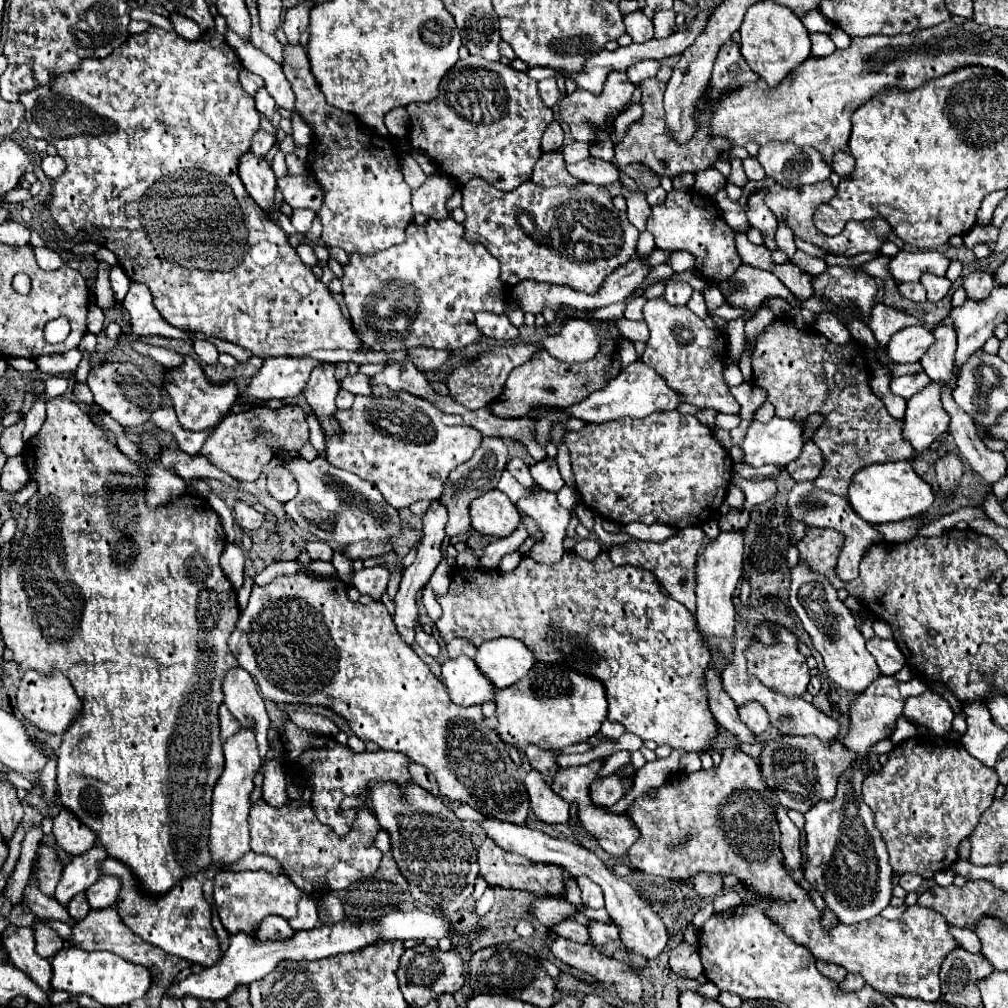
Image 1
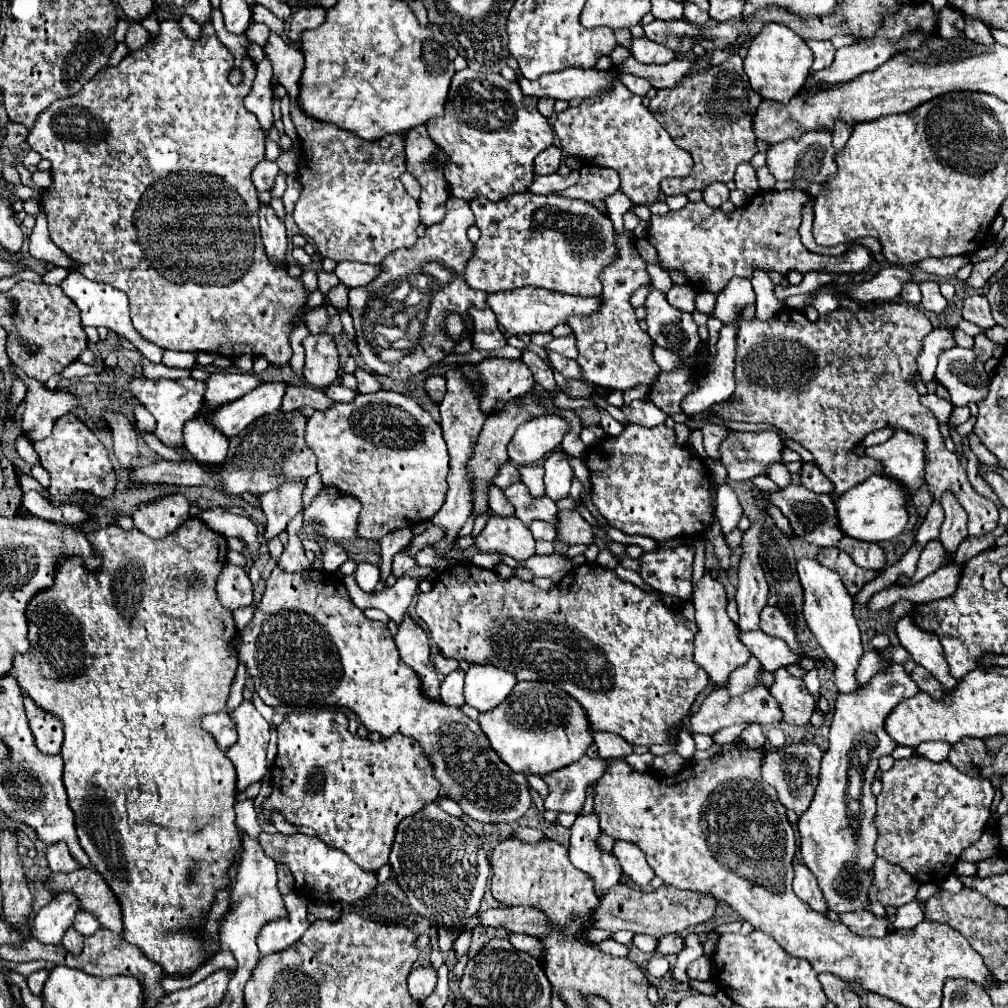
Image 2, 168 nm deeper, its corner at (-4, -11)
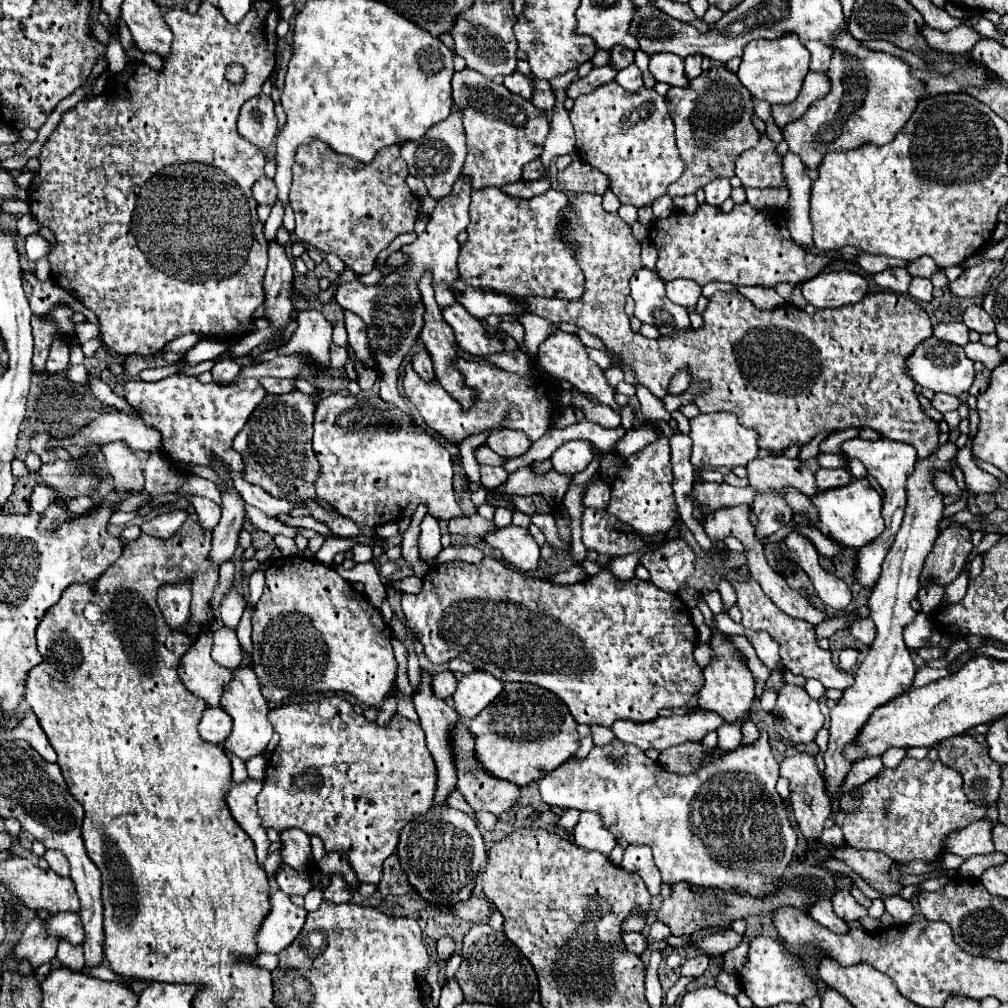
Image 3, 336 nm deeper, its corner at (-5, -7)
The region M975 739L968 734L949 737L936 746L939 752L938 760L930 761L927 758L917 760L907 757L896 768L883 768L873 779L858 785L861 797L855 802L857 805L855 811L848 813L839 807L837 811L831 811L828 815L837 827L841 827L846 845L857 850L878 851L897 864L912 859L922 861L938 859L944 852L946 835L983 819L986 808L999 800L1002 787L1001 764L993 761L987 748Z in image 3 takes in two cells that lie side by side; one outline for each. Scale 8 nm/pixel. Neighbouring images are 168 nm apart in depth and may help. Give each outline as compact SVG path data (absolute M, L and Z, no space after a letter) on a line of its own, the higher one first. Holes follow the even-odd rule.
M968 734L956 735L945 739L945 741L936 746L939 752L938 761L961 775L962 793L965 793L969 804L988 808L989 805L993 805L999 800L999 792L1002 787L1002 779L1000 777L1001 764L993 761L989 757L987 748L980 745L975 739L975 737Z
M907 757L896 768L883 768L873 779L858 785L859 797L855 802L857 808L852 813L844 811L841 807L831 811L828 817L833 819L837 827L843 831L846 845L853 849L878 851L887 855L897 864L919 859L934 861L943 853L946 835L970 826L975 821L983 819L987 809L969 804L965 793L962 793L962 778L957 771L942 765L941 761L929 759L911 759Z

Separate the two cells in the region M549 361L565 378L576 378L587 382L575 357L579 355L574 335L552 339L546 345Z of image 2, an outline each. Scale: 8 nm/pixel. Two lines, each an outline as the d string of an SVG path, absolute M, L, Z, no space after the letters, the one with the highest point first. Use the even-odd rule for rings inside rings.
M574 335L552 339L545 349L559 353L559 355L563 355L569 359L575 359L579 355Z
M547 351L549 361L565 378L576 378L581 381L587 382L586 378L582 375L579 365L575 359L569 359L563 355L559 355L554 351Z

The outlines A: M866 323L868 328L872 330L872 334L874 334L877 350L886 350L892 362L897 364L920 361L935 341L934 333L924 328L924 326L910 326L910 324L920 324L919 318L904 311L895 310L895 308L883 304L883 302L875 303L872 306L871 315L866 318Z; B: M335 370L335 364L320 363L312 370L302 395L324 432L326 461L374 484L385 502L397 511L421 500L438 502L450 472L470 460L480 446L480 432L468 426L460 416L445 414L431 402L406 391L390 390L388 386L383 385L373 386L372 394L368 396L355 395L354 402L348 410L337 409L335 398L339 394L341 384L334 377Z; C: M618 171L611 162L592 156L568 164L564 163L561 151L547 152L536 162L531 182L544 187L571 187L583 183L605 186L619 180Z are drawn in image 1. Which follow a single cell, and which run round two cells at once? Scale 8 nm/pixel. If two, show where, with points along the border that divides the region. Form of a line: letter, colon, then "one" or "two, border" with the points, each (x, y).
A: two, border (909, 326), (901, 327), (889, 339), (886, 346), (887, 350)
B: two, border (336, 408), (333, 416), (339, 425), (340, 431), (337, 435), (325, 437)
C: two, border (565, 163), (565, 168), (583, 182)

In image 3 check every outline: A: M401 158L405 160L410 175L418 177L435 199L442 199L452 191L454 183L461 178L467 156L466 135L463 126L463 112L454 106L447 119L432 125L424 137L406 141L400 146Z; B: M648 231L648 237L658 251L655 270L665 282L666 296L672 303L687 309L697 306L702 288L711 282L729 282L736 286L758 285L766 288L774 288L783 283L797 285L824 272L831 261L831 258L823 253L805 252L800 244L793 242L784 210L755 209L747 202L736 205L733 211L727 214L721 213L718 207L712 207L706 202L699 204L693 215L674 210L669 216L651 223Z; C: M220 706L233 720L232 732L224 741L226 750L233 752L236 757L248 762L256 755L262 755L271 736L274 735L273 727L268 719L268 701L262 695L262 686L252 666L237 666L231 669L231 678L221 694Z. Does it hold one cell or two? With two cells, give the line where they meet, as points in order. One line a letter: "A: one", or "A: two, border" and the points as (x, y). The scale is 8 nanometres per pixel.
A: one
B: two, border (665, 282), (680, 277), (690, 278), (702, 287)
C: one

